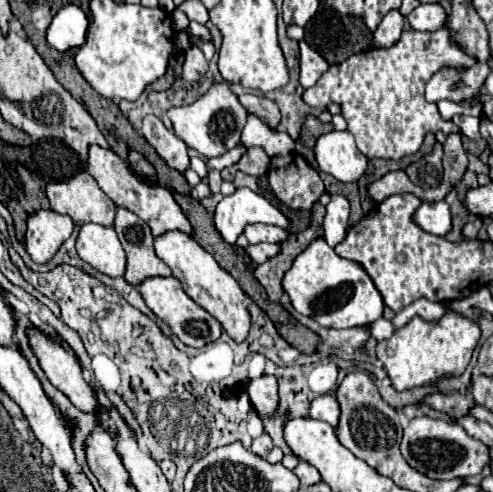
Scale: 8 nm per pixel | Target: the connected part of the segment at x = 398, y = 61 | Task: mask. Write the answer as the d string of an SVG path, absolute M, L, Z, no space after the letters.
M406 30L392 48L370 48L362 54L354 54L342 64L330 66L316 86L304 90L302 100L320 110L328 108L330 102L340 104L348 130L354 134L358 150L366 158L400 160L418 152L428 132L442 130L446 136L460 132L454 122L442 120L436 104L426 102L424 86L432 74L442 68L456 68L462 72L474 64L476 60L454 40L452 30Z

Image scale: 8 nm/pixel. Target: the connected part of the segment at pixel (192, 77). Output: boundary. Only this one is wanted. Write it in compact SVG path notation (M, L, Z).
M198 46L190 48L190 50L186 52L182 78L184 78L184 80L188 80L188 82L198 82L206 72L208 72L208 60L204 58L202 50L200 50Z

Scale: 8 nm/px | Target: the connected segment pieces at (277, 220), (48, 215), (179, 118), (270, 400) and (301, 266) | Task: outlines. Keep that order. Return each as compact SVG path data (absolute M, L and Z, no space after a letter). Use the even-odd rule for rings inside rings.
M238 188L232 196L226 196L226 198L216 206L214 222L216 222L218 232L222 234L222 238L224 238L228 244L234 244L236 238L244 232L244 228L246 228L248 224L272 224L272 226L278 226L278 228L284 228L284 230L288 230L288 226L290 226L290 220L288 220L272 202L268 202L262 194L256 194L256 192L248 190L248 188Z
M42 210L28 218L26 252L38 264L46 264L58 252L58 248L72 236L74 222L70 216L62 216L54 210Z
M214 84L202 98L198 98L194 104L170 108L168 118L174 126L174 134L186 142L188 148L194 148L204 158L216 158L232 150L236 144L240 144L240 134L246 124L246 108L238 102L234 92L226 84Z
M260 376L246 386L250 400L260 416L274 416L278 410L278 382L274 376Z
M324 238L314 240L300 256L296 256L292 268L286 272L282 286L290 296L292 306L304 314L314 318L320 326L326 328L354 328L354 326L370 326L384 312L384 302L380 292L376 290L372 278L358 262L348 262L340 258Z

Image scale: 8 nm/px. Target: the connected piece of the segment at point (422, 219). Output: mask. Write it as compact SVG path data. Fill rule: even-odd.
M444 200L434 202L434 204L422 202L422 206L420 206L420 210L416 210L414 218L422 230L426 230L434 236L446 236L452 230L452 212Z

